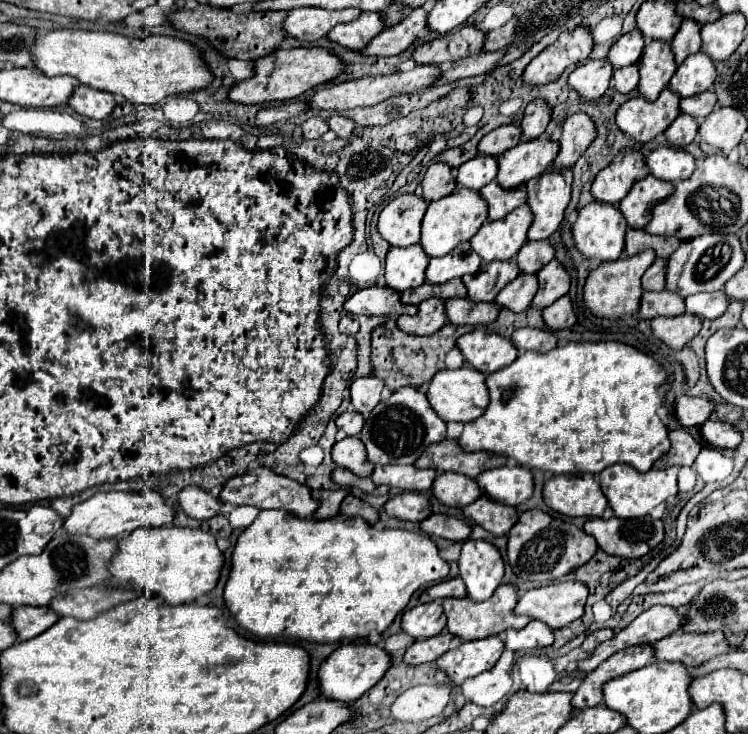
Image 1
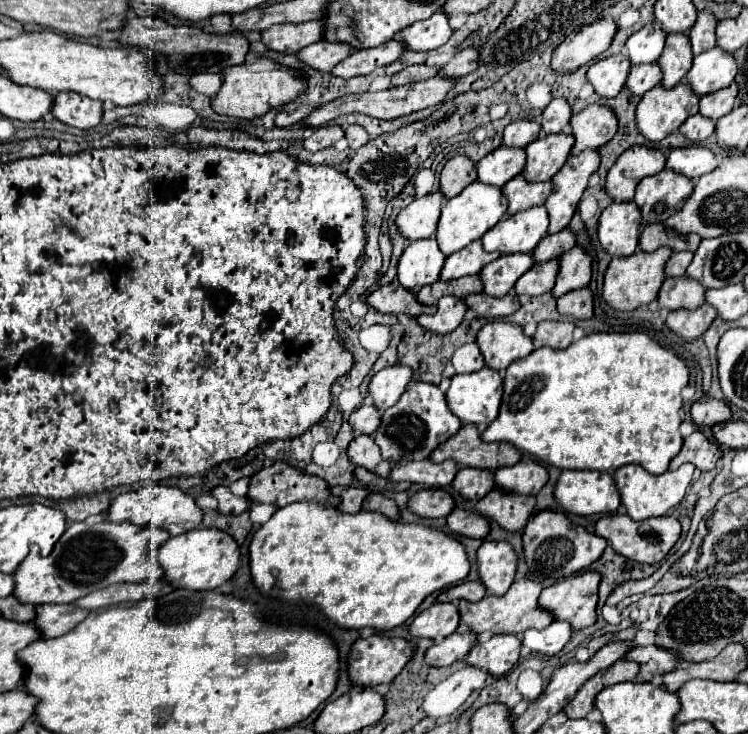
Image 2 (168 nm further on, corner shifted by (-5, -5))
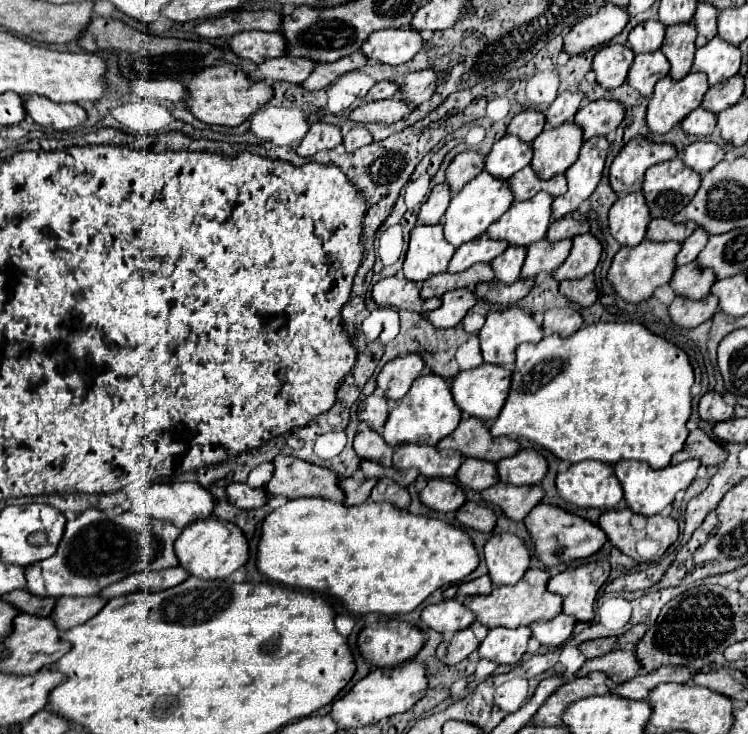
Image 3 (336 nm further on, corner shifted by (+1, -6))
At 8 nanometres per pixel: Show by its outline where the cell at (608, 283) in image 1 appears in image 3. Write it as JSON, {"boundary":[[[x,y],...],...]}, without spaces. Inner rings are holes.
{"boundary":[[[643,240],[639,246],[623,246],[615,258],[613,258],[613,264],[609,268],[609,282],[613,284],[615,292],[635,304],[635,302],[643,302],[647,298],[653,296],[655,288],[667,284],[677,268],[675,264],[675,256],[679,254],[681,250],[681,244],[679,242],[651,242],[651,240]]]}

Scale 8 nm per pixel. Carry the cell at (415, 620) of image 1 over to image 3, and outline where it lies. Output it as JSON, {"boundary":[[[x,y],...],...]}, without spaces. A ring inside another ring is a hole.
{"boundary":[[[457,598],[427,606],[423,610],[421,618],[429,628],[433,628],[441,634],[453,634],[453,632],[465,630],[477,620],[475,614],[469,608],[465,608],[465,604]]]}

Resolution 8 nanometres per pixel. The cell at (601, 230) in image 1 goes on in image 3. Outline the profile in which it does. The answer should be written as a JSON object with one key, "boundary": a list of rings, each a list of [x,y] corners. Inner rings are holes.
{"boundary":[[[643,192],[625,194],[609,210],[609,228],[621,246],[637,246],[643,242],[649,222],[651,214]]]}

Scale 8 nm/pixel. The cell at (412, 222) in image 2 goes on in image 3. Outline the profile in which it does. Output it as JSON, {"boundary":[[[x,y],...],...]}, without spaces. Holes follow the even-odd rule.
{"boundary":[[[437,184],[427,202],[423,202],[421,210],[419,210],[419,220],[423,224],[437,224],[441,220],[441,216],[445,214],[447,206],[449,206],[449,200],[451,200],[451,190],[449,190],[449,184]]]}

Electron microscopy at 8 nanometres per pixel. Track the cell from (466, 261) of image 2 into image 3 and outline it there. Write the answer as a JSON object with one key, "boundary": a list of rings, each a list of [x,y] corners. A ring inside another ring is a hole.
{"boundary":[[[489,234],[477,236],[475,240],[459,246],[451,258],[447,272],[463,272],[477,262],[491,262],[497,258],[509,244],[505,240],[493,240]]]}

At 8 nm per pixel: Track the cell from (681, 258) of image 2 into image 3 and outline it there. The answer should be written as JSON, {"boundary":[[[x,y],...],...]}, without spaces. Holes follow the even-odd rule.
{"boundary":[[[697,228],[697,230],[683,242],[683,248],[681,248],[679,256],[677,256],[677,264],[683,266],[683,264],[693,262],[693,260],[699,256],[699,252],[705,248],[707,240],[709,240],[709,234],[705,232],[705,228]]]}

